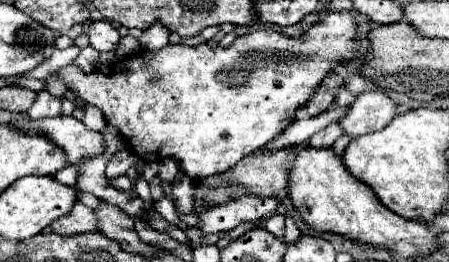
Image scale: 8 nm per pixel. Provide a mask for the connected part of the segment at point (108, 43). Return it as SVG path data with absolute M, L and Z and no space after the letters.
M92 20L90 22L90 30L88 30L88 38L90 38L90 46L94 50L108 52L108 50L116 50L120 34L110 22L106 22L106 20Z

